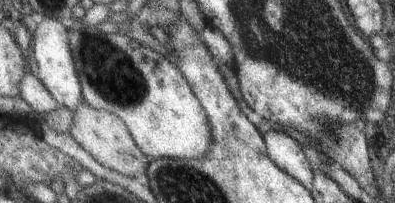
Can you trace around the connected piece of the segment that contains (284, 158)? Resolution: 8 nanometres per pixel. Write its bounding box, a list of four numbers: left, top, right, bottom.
[263,131,314,187]

